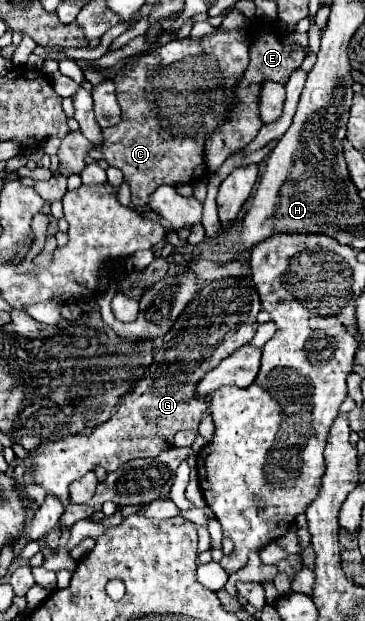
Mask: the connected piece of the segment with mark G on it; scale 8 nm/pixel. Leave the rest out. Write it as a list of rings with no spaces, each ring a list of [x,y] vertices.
[[[225,277],[217,281],[205,281],[205,287],[193,297],[193,301],[185,307],[185,313],[175,321],[173,329],[163,337],[161,349],[155,353],[153,365],[145,373],[145,377],[127,393],[123,395],[115,415],[93,429],[91,435],[69,435],[59,441],[45,441],[35,453],[33,453],[33,477],[39,487],[43,487],[49,493],[55,493],[63,505],[69,505],[69,493],[67,487],[77,477],[83,477],[85,473],[93,471],[95,467],[103,467],[105,471],[119,469],[125,461],[139,459],[139,457],[157,457],[161,451],[173,447],[173,435],[181,429],[197,429],[199,421],[209,413],[207,397],[189,397],[193,393],[193,385],[201,379],[201,373],[207,373],[213,369],[213,365],[219,365],[225,357],[229,357],[235,349],[247,345],[257,331],[257,313],[261,311],[259,293],[255,285],[245,277]]]

